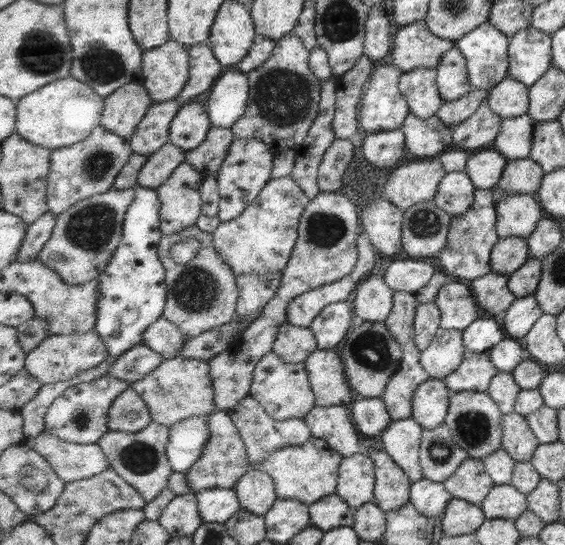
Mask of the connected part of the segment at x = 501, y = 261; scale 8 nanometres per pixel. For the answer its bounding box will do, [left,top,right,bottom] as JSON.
[491,237,530,274]

